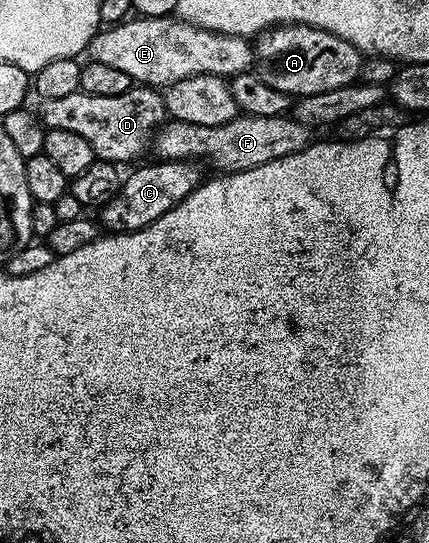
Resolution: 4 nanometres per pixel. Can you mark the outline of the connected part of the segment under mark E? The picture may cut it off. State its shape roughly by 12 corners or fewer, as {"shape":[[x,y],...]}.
{"shape":[[179,17],[104,27],[87,56],[144,87],[254,65],[249,38]]}

